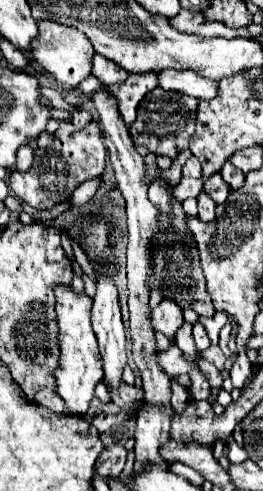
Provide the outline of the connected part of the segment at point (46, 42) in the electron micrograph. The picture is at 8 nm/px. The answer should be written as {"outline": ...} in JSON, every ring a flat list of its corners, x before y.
{"outline":[[40,20,38,22,38,34,32,40,30,54,64,88,76,88,92,72,94,50,92,50,92,44,88,42,88,38,82,32,78,32,76,28,62,26,58,22,50,22,50,20]]}

